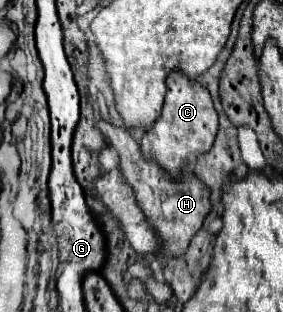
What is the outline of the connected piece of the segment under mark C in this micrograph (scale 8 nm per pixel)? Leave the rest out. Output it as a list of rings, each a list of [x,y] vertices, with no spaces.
[[[180,69],[170,71],[170,75],[166,77],[166,85],[168,93],[162,113],[156,123],[146,129],[140,145],[144,155],[156,159],[168,173],[172,173],[172,177],[178,177],[182,173],[182,165],[188,165],[192,157],[198,157],[212,147],[218,131],[218,115],[214,111],[208,89],[202,87],[198,81],[188,79]]]

